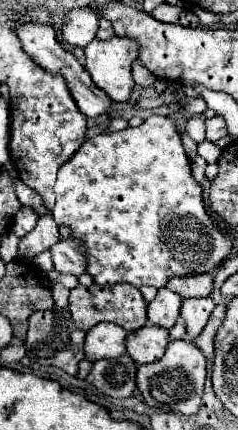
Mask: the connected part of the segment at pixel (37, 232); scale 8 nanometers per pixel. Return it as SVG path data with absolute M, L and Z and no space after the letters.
M46 212L46 214L38 216L36 228L20 240L18 256L24 258L24 260L32 260L40 252L54 246L54 242L58 242L58 240L60 240L58 224L56 224L54 216L50 216L50 212Z

